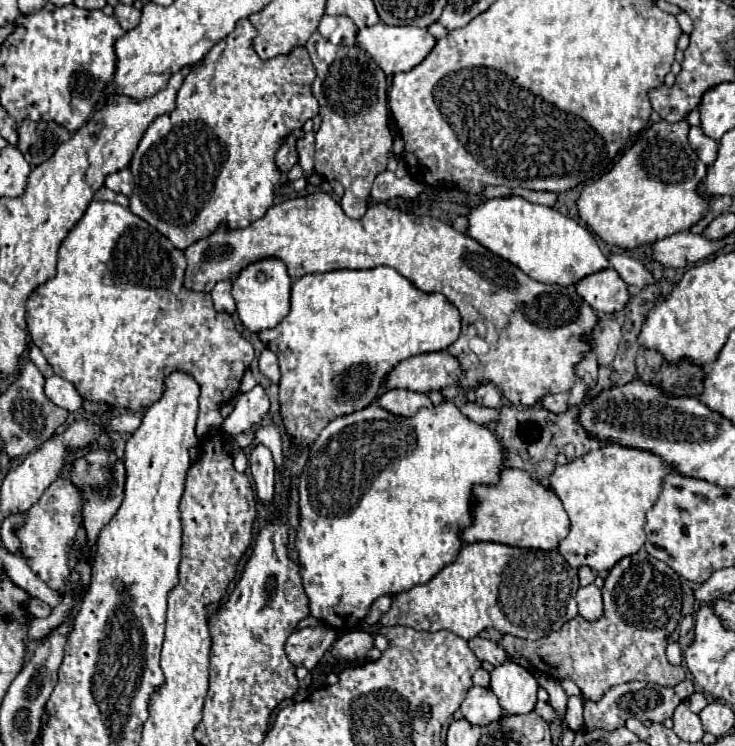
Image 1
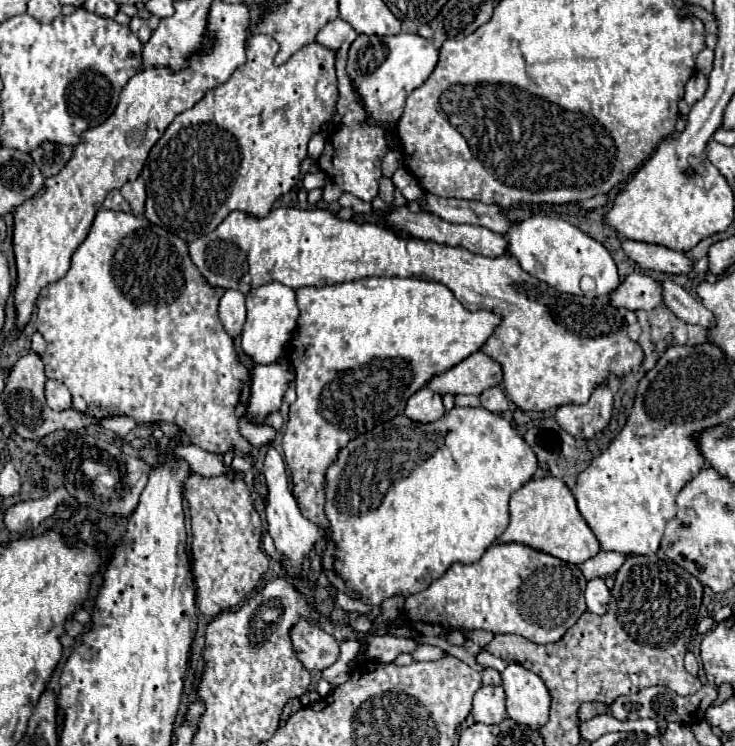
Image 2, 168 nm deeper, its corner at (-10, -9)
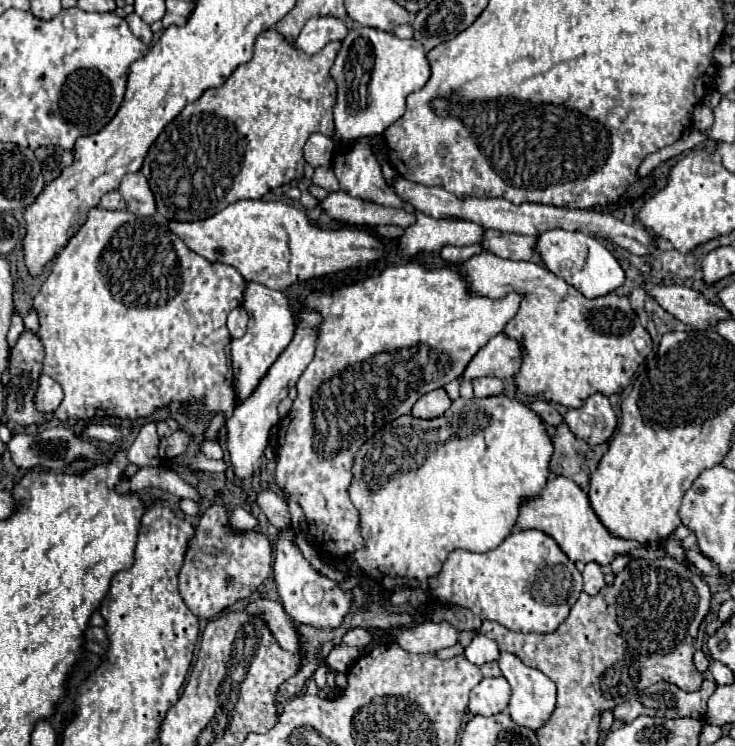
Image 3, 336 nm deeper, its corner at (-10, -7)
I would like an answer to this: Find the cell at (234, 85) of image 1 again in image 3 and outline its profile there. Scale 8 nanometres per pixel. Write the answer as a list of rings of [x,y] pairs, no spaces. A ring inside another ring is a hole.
[[[273,29],[261,33],[255,43],[253,59],[239,65],[221,87],[207,89],[197,101],[189,103],[151,145],[141,173],[147,177],[155,195],[157,211],[169,221],[199,221],[219,213],[235,201],[261,199],[273,187],[301,179],[305,165],[303,145],[309,135],[323,133],[333,138],[335,133],[335,81],[329,69],[339,47],[339,41],[331,41],[323,51],[307,55]]]

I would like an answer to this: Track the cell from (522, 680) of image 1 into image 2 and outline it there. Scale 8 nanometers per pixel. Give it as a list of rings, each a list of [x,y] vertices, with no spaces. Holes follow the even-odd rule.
[[[509,663],[501,673],[507,695],[507,715],[531,729],[541,729],[549,719],[549,691],[545,683],[519,663]]]

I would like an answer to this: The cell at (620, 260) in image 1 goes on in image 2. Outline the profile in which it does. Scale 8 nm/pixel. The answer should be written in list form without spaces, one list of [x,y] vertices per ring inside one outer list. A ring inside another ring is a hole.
[[[659,279],[663,293],[663,303],[685,323],[695,323],[703,329],[711,327],[711,311],[703,309],[695,297],[691,297],[681,285],[669,281],[669,279]]]

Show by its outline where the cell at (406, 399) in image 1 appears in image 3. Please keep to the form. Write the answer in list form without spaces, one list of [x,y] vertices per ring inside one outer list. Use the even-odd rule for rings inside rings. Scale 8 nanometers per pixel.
[[[435,389],[435,391],[429,391],[425,393],[415,405],[413,405],[413,411],[411,415],[413,417],[421,417],[421,419],[433,419],[433,417],[439,417],[443,415],[451,405],[451,399],[449,395],[445,393],[445,389]]]

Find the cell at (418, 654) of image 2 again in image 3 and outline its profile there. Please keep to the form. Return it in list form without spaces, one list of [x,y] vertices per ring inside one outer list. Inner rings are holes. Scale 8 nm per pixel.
[[[476,635],[471,643],[465,647],[464,656],[466,659],[477,666],[499,659],[499,649],[493,639],[485,635]]]

